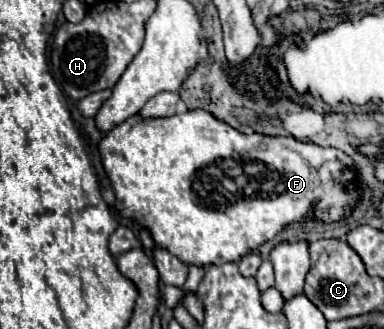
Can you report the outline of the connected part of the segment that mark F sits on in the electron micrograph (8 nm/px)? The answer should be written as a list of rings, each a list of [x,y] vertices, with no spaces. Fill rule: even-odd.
[[[192,109],[186,111],[182,115],[172,115],[172,117],[164,117],[164,119],[148,119],[142,115],[132,115],[128,117],[124,123],[116,125],[114,129],[110,129],[108,133],[104,133],[104,137],[98,143],[98,151],[102,157],[102,165],[104,171],[112,183],[112,189],[116,193],[116,209],[124,219],[134,221],[140,229],[146,229],[150,233],[150,237],[154,239],[158,249],[166,249],[170,251],[174,257],[178,257],[184,265],[222,265],[228,261],[236,261],[238,257],[254,251],[256,247],[260,247],[264,241],[270,241],[284,225],[292,223],[292,221],[302,221],[308,215],[308,209],[312,203],[316,203],[314,209],[314,217],[324,219],[324,221],[338,221],[346,211],[348,205],[354,203],[356,199],[356,173],[352,167],[352,159],[332,147],[320,147],[314,143],[300,143],[294,137],[264,137],[258,133],[246,135],[240,133],[236,129],[232,129],[230,125],[218,121],[214,115],[210,115],[204,109]]]

